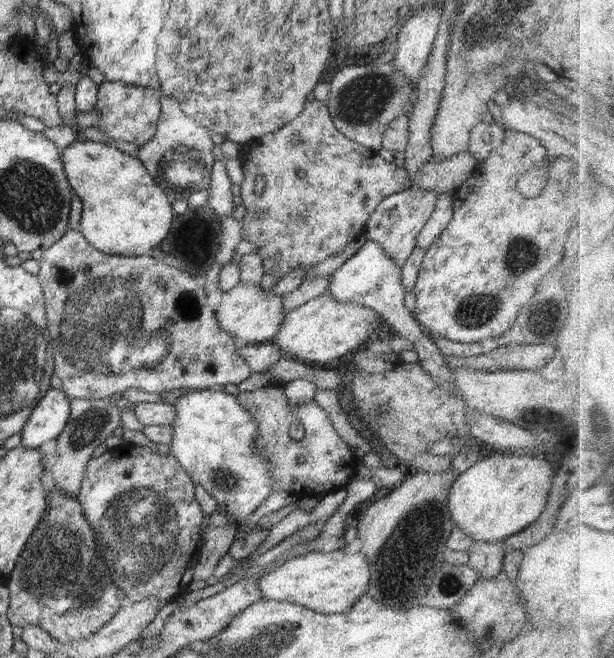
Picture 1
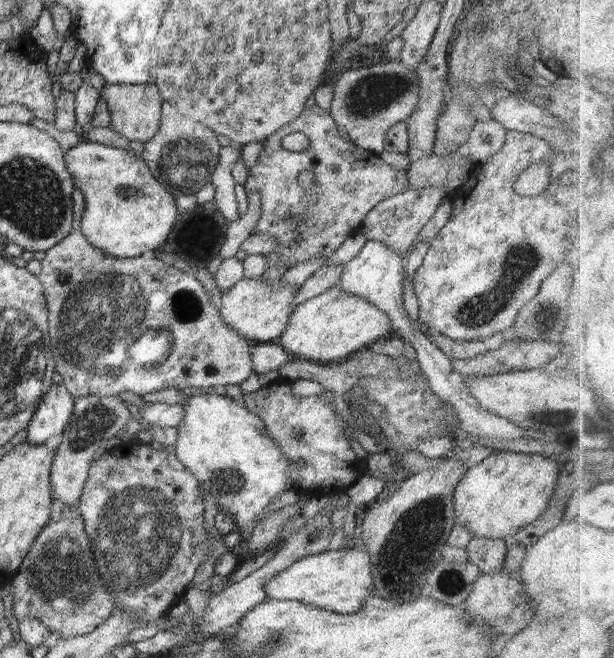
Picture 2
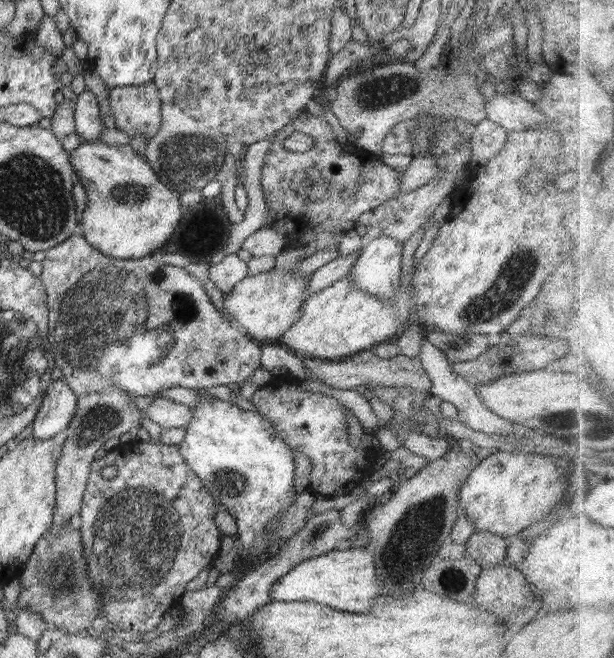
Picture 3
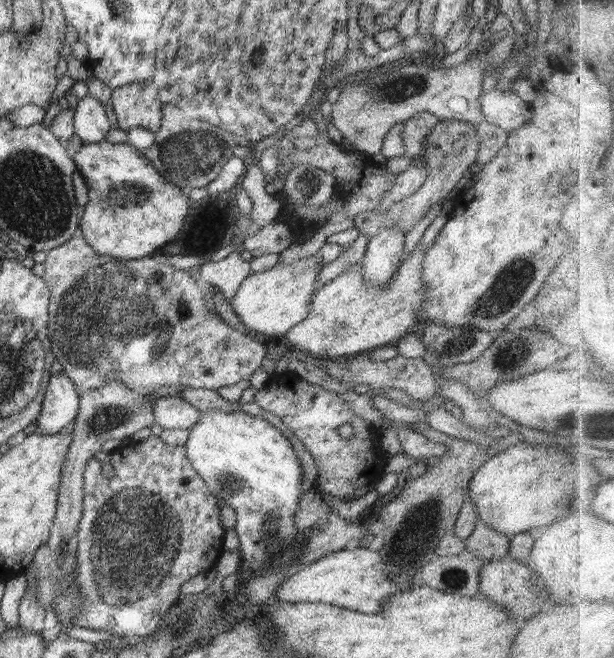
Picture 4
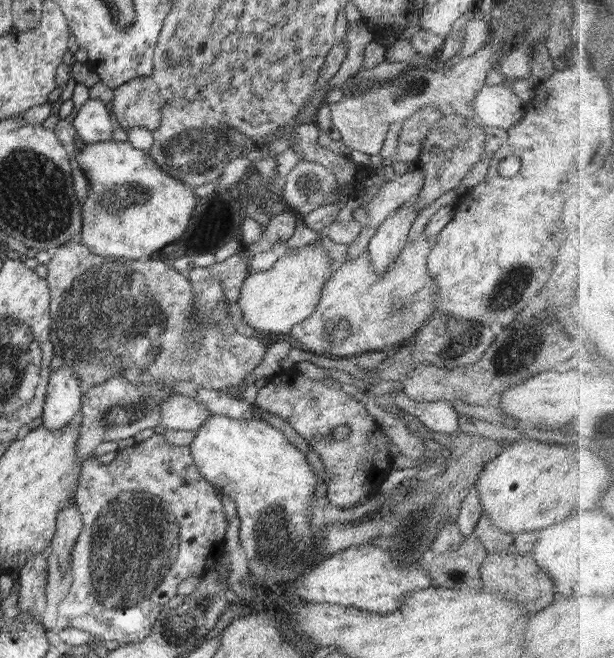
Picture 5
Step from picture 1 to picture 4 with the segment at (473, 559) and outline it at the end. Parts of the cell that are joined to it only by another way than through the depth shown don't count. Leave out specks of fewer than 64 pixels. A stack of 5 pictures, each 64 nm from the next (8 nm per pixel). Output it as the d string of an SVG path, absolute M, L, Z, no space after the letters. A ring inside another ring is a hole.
M476 519L475 526L470 537L464 542L465 549L476 554L478 560L487 563L489 561L506 560L506 558L516 558L516 561L528 562L528 558L520 558L520 556L510 554L511 536L494 530L484 520Z

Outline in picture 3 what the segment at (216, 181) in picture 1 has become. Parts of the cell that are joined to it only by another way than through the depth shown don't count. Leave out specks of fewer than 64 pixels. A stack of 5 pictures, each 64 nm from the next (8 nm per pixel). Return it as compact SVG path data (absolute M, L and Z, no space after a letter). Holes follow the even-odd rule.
M227 153L220 172L216 174L216 179L223 185L223 190L220 194L223 201L222 205L226 209L228 219L233 224L238 224L238 222L244 220L244 211L238 209L238 205L235 202L235 189L240 183L238 176L235 174L235 168L239 166L239 159L239 157Z

